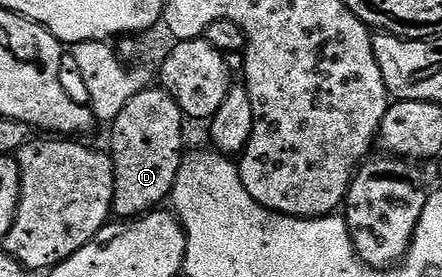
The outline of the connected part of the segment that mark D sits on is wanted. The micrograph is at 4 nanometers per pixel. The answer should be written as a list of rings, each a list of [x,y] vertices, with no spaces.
[[[161,86],[143,89],[135,98],[131,98],[131,102],[127,102],[127,106],[123,106],[119,118],[112,120],[113,206],[111,212],[114,217],[132,220],[145,215],[146,212],[160,209],[164,205],[161,203],[164,200],[166,203],[172,197],[175,178],[179,174],[179,166],[187,151],[185,124],[187,125],[187,117],[177,104],[177,100]]]

